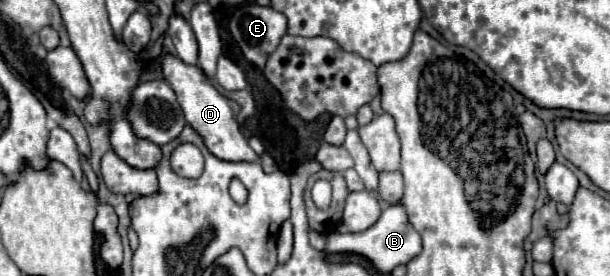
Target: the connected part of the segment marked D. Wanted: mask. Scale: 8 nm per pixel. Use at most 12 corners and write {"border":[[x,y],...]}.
{"border":[[159,59],[187,123],[223,161],[257,161],[235,111],[197,65]]}

